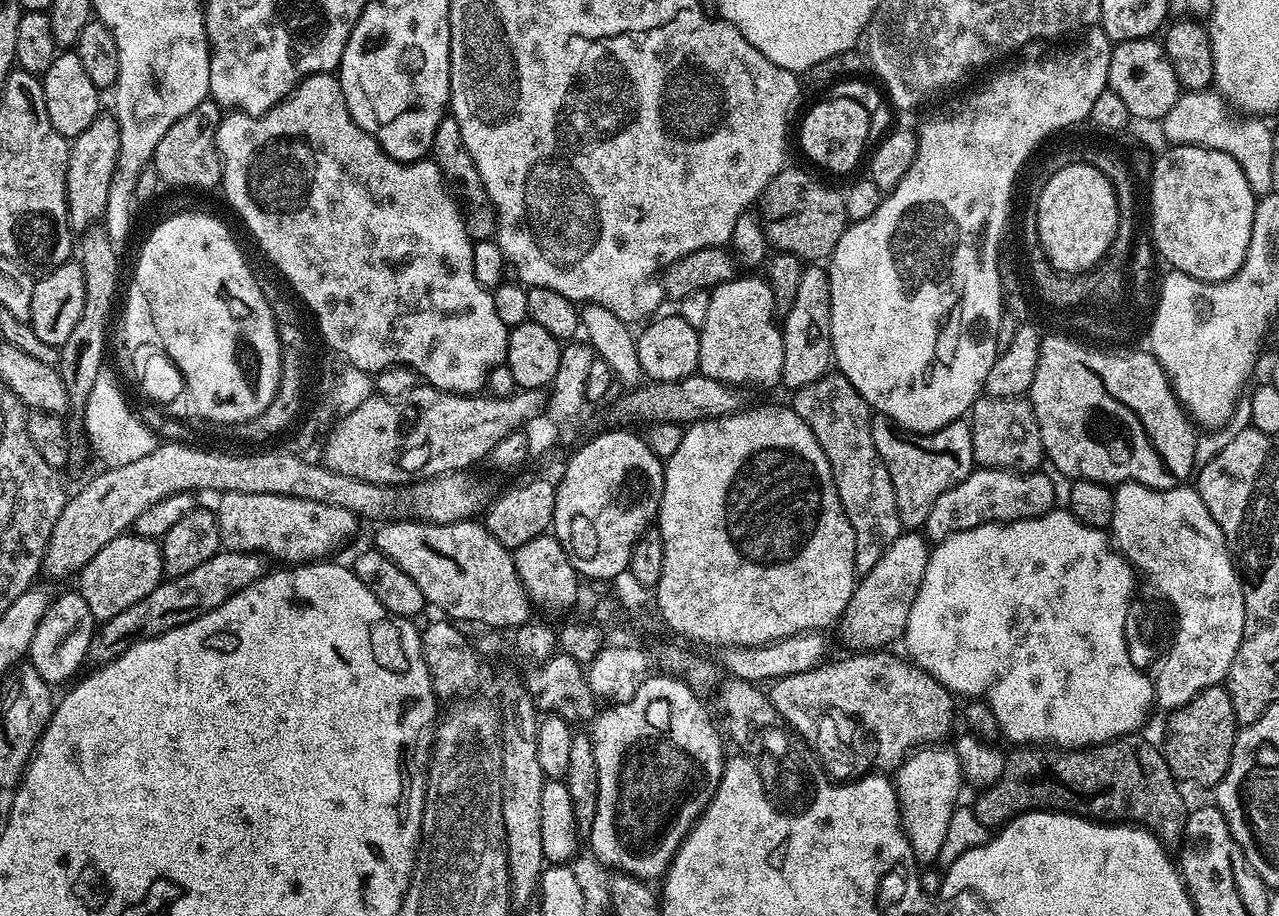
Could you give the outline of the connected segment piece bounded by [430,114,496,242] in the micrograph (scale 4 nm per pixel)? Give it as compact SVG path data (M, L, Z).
M450 114L444 115L442 122L438 122L438 130L434 130L430 158L444 175L445 184L460 205L466 234L474 242L493 239L496 236L496 208L482 182L482 174L478 174L478 166L474 166L474 158L470 158L470 150L466 150L466 142L462 142L462 130Z

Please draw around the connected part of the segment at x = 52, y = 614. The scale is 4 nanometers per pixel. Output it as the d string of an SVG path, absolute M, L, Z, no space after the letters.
M76 590L64 592L57 600L55 597L49 603L46 614L42 614L42 622L38 622L38 630L34 630L34 642L30 642L27 659L50 686L57 686L63 680L71 681L81 671L79 668L83 666L84 659L89 659L97 627L98 621L90 614L86 598L82 598Z

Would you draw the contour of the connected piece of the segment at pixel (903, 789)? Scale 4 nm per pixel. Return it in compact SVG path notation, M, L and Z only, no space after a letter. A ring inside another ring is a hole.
M921 746L915 749L894 772L896 796L900 799L900 819L908 835L910 850L920 866L937 863L950 816L958 807L960 784L965 783L955 747L940 747L944 746Z

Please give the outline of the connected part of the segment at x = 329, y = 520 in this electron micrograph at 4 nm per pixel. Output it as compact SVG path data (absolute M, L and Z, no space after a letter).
M226 492L219 497L220 505L215 505L216 521L220 527L220 543L233 552L254 552L265 557L277 556L292 566L319 561L338 544L345 545L356 532L358 518L342 506L322 506L322 502L310 502L306 498L279 496L278 494L242 494Z

